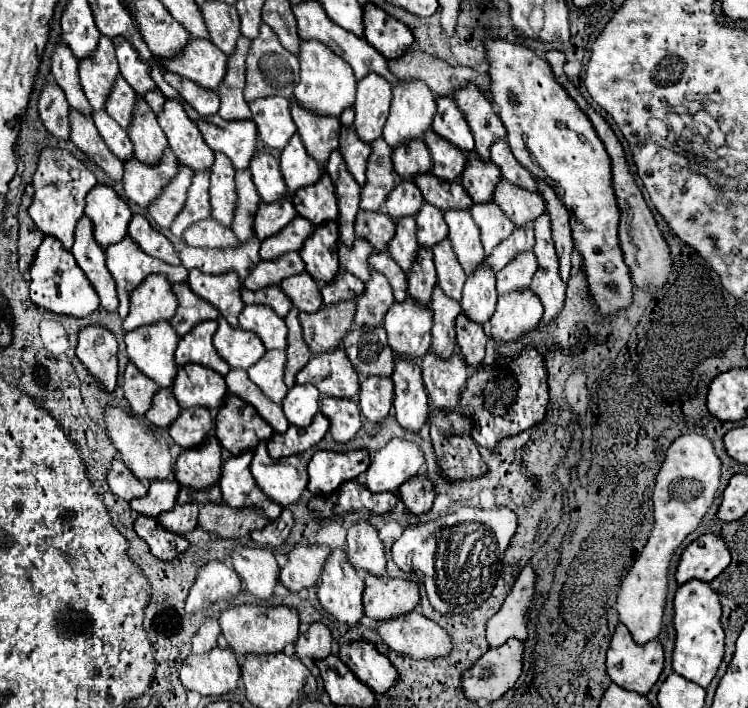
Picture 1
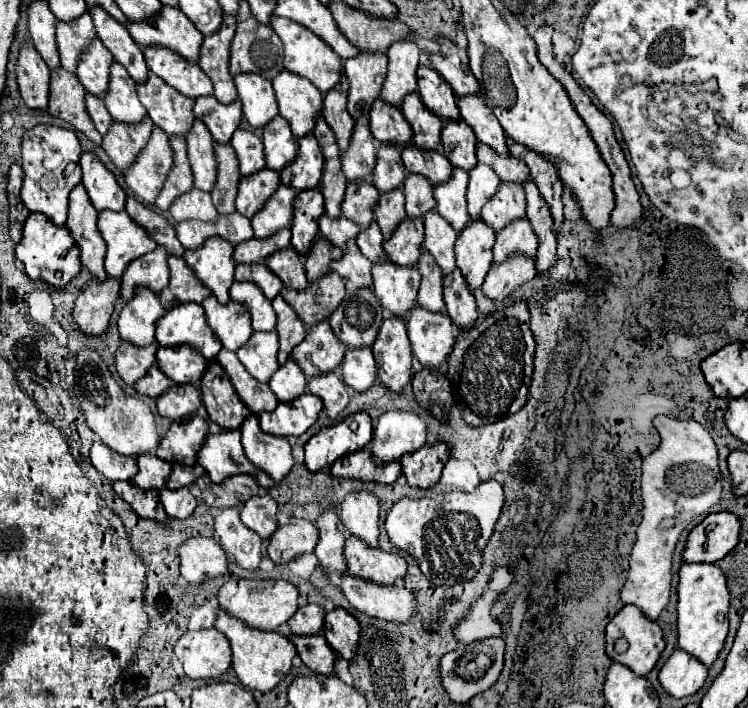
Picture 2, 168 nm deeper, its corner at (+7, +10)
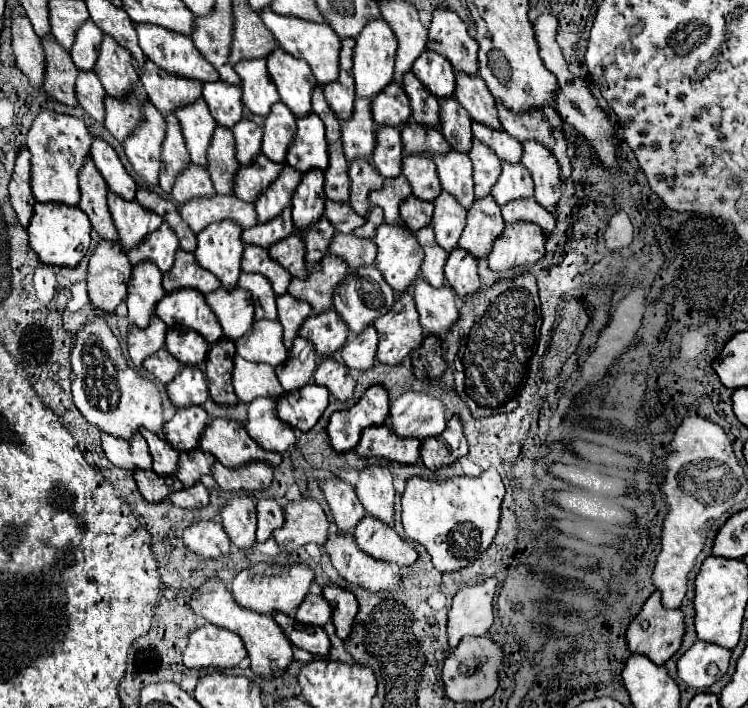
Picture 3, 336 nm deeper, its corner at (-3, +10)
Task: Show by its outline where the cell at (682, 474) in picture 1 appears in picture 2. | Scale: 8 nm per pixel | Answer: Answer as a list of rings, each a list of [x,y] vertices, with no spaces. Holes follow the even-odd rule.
[[[668,416],[654,418],[654,426],[660,432],[660,446],[642,462],[642,524],[638,526],[638,540],[630,554],[630,570],[626,584],[622,588],[622,602],[634,604],[642,610],[642,614],[648,620],[656,620],[670,598],[670,580],[672,580],[672,552],[674,546],[682,534],[682,530],[690,524],[694,516],[700,516],[710,506],[714,506],[720,500],[722,482],[720,482],[720,470],[718,470],[718,450],[712,440],[712,436],[702,428],[698,422],[684,422]]]

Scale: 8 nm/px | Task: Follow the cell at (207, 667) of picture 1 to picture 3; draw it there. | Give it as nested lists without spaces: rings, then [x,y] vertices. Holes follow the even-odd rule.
[[[204,624],[190,634],[182,654],[188,668],[218,668],[230,670],[246,656],[244,642],[230,630],[214,624]]]

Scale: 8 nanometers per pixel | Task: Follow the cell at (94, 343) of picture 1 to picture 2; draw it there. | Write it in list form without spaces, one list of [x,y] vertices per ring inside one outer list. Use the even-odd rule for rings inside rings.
[[[92,278],[92,282],[86,284],[82,294],[78,296],[72,312],[80,332],[84,332],[86,336],[102,336],[108,330],[108,320],[118,298],[120,298],[118,280],[108,278],[106,282],[98,282],[96,278]]]

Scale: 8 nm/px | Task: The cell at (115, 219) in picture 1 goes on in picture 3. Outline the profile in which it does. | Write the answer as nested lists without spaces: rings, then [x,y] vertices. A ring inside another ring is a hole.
[[[94,138],[92,140],[92,148],[90,148],[90,156],[92,156],[96,168],[100,170],[100,174],[104,176],[108,188],[114,194],[122,196],[124,200],[134,200],[136,182],[126,172],[126,168],[120,162],[116,150],[108,142],[104,142],[102,138]]]

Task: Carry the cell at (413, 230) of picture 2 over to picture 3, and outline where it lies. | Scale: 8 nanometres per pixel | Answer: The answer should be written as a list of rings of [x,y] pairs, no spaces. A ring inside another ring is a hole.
[[[410,196],[402,202],[400,206],[400,220],[412,230],[416,232],[418,228],[422,228],[424,224],[430,224],[432,220],[432,212],[434,212],[434,204],[426,202],[426,200],[418,200],[416,196]]]

